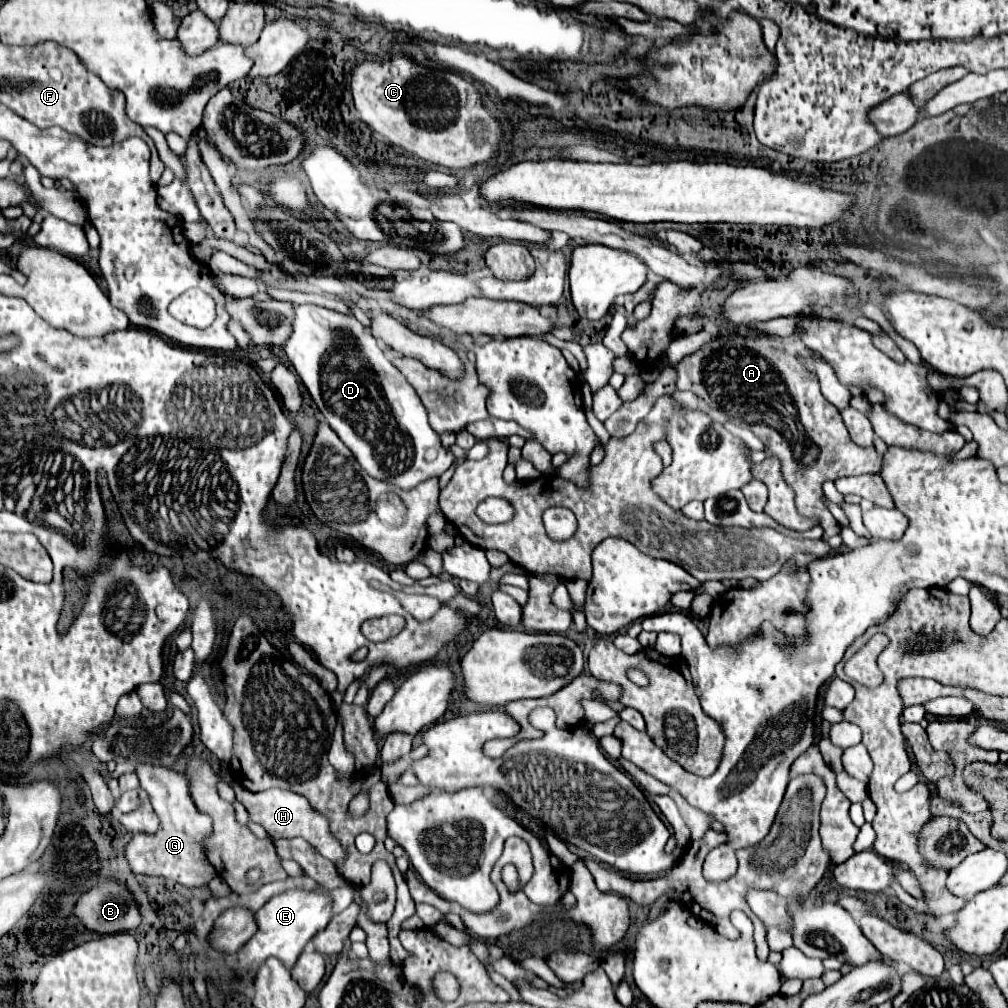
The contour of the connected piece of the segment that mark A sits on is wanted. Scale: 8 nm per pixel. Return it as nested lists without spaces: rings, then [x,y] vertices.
[[[720,334],[708,340],[694,354],[684,356],[676,364],[670,364],[670,368],[674,368],[676,372],[676,390],[692,390],[704,402],[708,402],[710,408],[722,410],[732,422],[742,422],[750,426],[750,430],[766,444],[768,452],[780,458],[782,474],[796,492],[798,512],[802,516],[820,520],[820,526],[824,528],[824,540],[832,534],[838,534],[838,522],[822,502],[824,480],[836,480],[842,476],[880,474],[882,456],[876,452],[874,446],[862,448],[850,440],[840,412],[828,400],[824,400],[820,384],[816,382],[816,374],[808,370],[798,356],[790,354],[778,338],[768,334]]]

